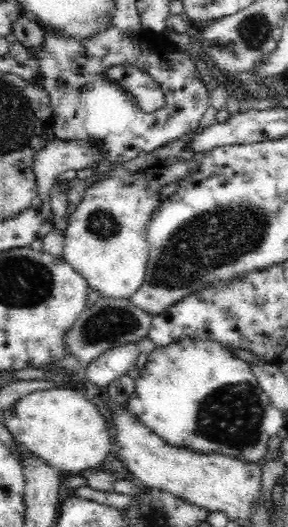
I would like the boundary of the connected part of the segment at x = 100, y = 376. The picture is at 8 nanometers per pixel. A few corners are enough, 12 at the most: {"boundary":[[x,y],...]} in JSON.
{"boundary":[[135,343],[104,351],[86,367],[98,387],[127,375],[139,356]]}

